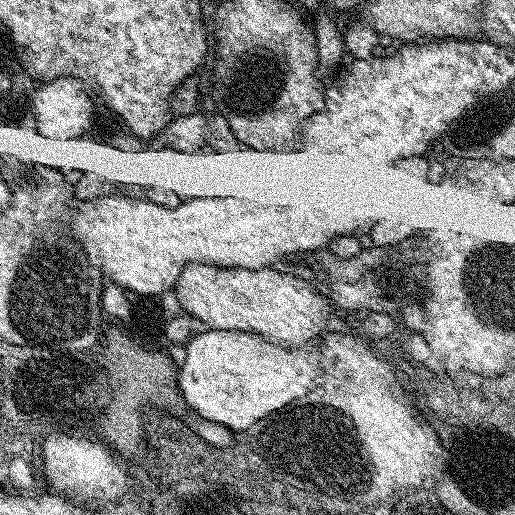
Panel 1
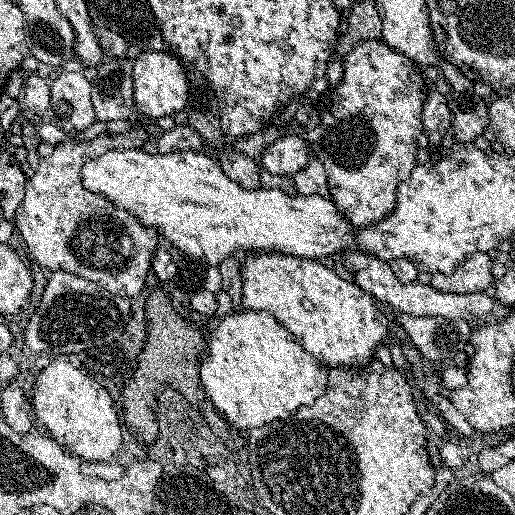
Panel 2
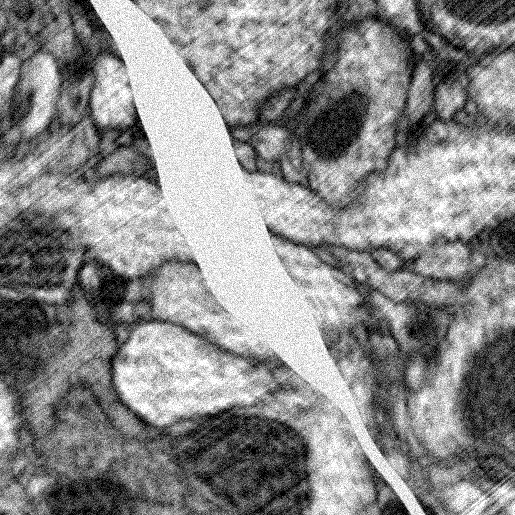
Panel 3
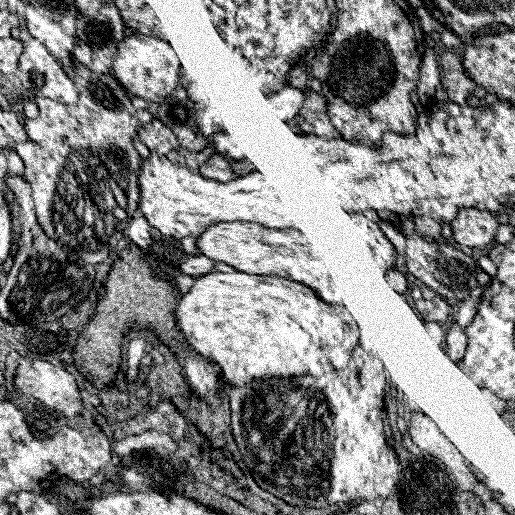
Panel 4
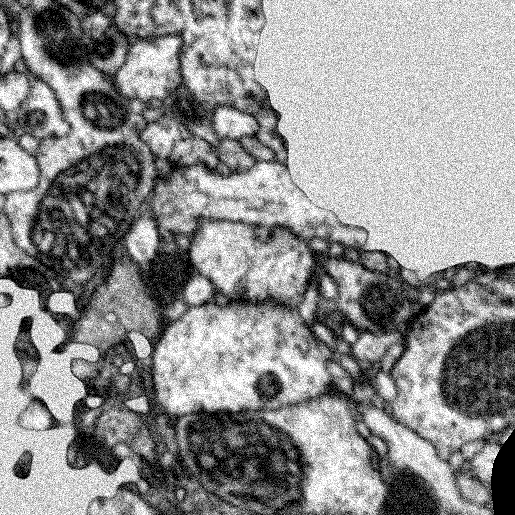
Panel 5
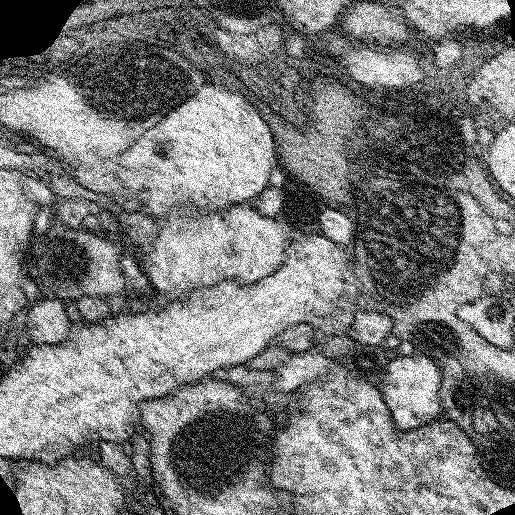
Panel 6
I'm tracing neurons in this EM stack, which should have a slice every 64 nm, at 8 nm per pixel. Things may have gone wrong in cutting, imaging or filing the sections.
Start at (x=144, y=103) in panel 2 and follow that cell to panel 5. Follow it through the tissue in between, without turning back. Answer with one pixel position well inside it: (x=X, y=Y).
(x=152, y=72)

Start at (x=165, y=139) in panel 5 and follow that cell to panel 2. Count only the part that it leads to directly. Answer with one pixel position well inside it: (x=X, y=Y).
(x=183, y=138)

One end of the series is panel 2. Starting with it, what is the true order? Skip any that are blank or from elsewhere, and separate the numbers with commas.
2, 3, 1, 4, 6, 5

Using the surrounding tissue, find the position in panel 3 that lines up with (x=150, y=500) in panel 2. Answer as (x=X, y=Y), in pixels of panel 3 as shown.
(x=43, y=507)

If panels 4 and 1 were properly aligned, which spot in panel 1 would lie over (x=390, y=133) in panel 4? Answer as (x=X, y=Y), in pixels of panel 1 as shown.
(x=299, y=120)

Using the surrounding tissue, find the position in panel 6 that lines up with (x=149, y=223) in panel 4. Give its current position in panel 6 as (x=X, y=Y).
(x=331, y=238)

